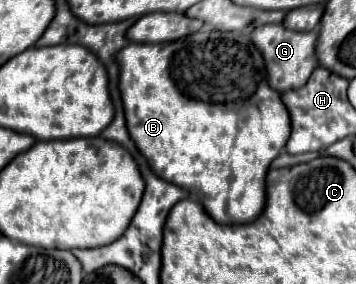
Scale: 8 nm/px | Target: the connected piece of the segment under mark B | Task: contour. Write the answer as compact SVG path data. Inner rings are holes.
M198 31L194 35L182 37L174 43L154 43L154 45L144 45L144 43L130 43L128 47L124 47L118 55L118 65L120 65L120 93L122 93L122 101L124 101L124 113L126 113L126 123L128 127L132 125L132 139L136 143L136 147L140 149L140 153L148 159L152 171L174 183L178 187L184 187L186 191L192 191L194 197L200 199L200 203L206 207L208 215L224 225L230 223L250 223L254 221L266 205L266 173L270 163L278 157L278 153L282 151L282 147L286 145L288 137L290 137L290 115L286 105L280 99L280 93L274 91L272 87L268 87L266 81L266 69L264 69L264 59L260 55L260 51L252 45L248 35L242 33L220 33L220 31Z

